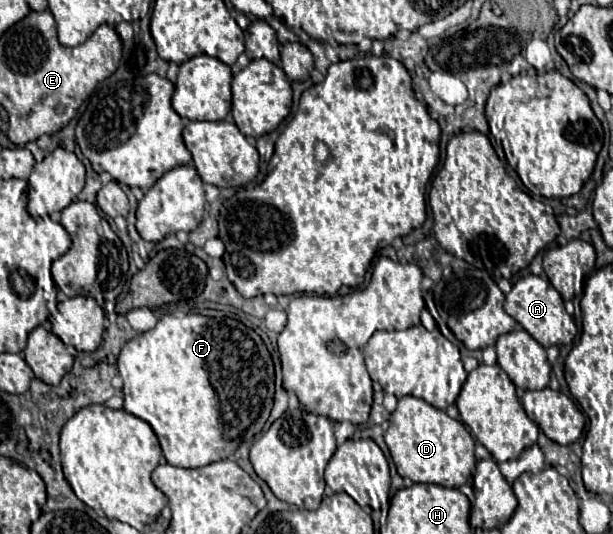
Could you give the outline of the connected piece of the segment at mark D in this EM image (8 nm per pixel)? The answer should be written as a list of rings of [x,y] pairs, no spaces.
[[[411,395],[401,397],[397,409],[391,413],[385,443],[391,451],[397,473],[401,477],[409,477],[413,483],[461,487],[469,481],[477,463],[473,455],[475,441],[471,441],[467,427],[461,421],[451,419],[445,411]]]

